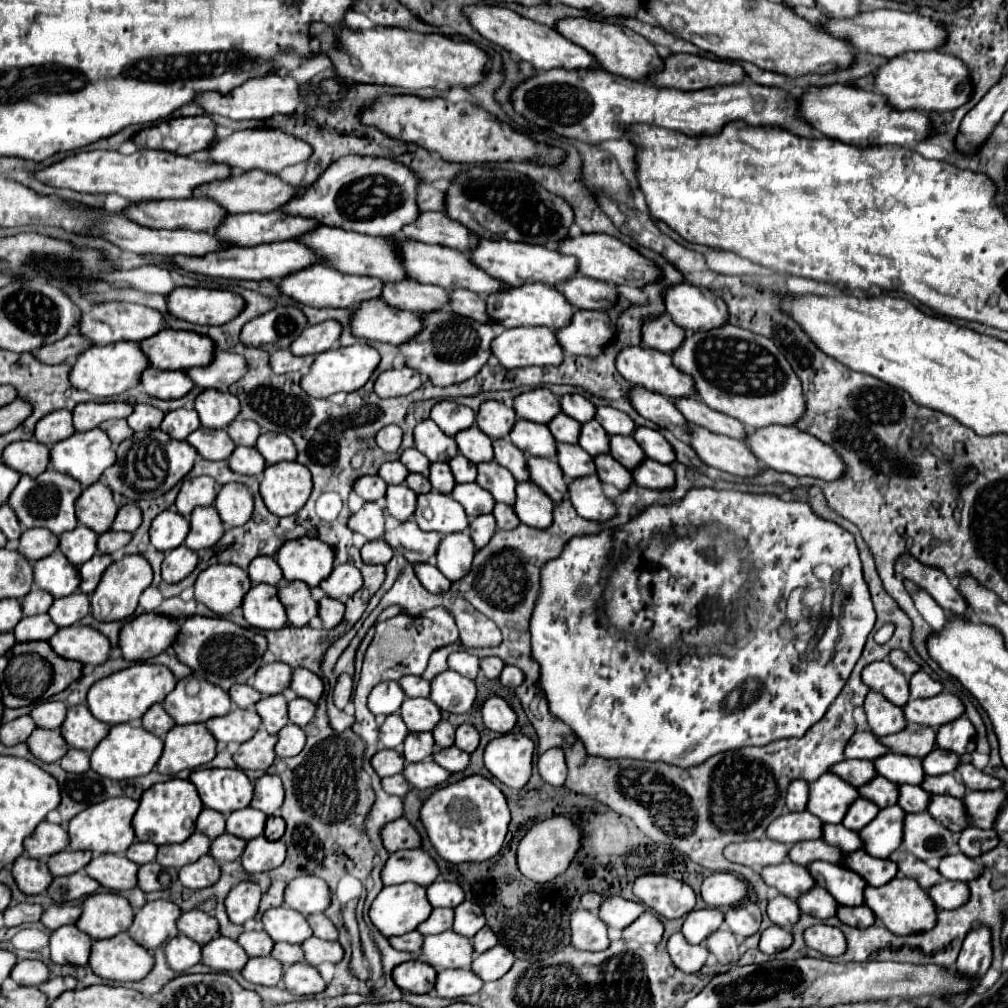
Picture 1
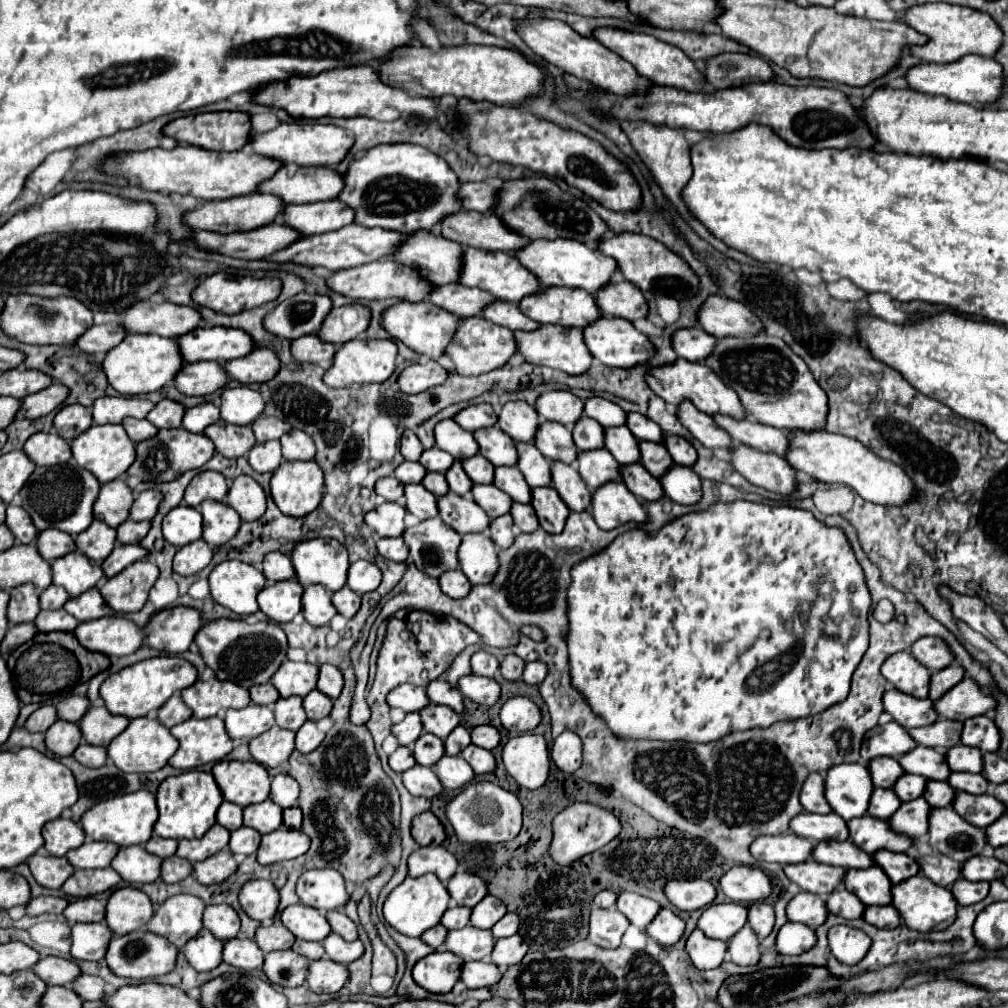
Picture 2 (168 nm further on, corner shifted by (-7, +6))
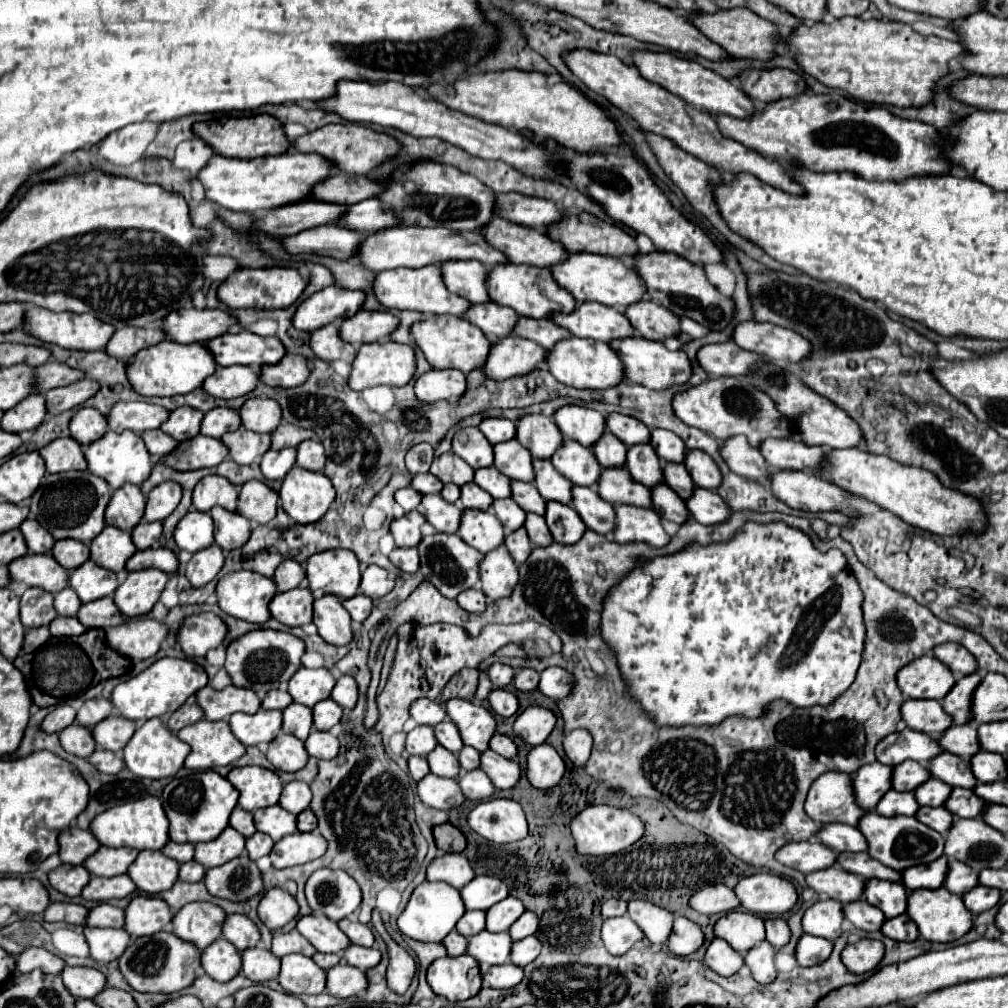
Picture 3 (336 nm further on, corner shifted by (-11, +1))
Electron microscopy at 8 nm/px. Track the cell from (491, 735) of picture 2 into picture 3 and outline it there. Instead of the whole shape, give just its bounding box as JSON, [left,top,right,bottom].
[491,735,519,759]

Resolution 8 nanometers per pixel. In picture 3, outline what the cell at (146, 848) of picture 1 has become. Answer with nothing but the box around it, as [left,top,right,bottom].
[161,841,195,863]

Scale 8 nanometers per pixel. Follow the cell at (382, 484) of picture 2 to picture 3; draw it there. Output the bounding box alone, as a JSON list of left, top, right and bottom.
[395,487,421,511]

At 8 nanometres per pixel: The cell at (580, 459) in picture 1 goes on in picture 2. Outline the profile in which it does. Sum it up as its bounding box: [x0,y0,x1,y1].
[577,448,621,492]

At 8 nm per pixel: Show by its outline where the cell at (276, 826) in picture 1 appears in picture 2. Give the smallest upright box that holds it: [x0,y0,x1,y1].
[283,808,301,830]

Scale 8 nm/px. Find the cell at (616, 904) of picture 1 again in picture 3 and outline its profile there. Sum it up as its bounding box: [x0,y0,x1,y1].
[629,901,675,945]

